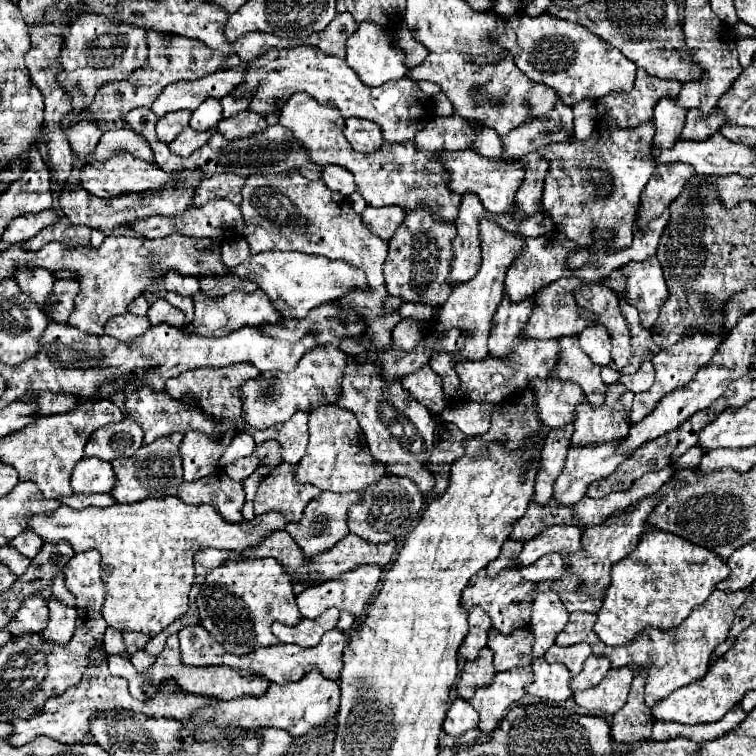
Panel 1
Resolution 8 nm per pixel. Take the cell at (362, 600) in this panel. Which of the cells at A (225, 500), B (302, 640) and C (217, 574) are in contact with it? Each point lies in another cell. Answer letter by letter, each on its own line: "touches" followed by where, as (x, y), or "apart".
A: apart
B: touches (321, 612)
C: touches (297, 605)

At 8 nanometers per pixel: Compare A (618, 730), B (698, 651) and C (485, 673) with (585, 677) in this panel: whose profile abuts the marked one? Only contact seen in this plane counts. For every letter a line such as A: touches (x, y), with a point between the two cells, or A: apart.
A: apart
B: touches (601, 656)
C: apart

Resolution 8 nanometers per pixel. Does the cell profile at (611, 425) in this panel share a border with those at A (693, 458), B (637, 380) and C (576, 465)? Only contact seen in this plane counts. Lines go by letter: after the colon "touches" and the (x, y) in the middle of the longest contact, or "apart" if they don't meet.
A: apart
B: touches (626, 387)
C: touches (594, 445)

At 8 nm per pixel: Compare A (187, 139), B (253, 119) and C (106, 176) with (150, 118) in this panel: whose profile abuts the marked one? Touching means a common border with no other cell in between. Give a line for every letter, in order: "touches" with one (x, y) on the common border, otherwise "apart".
A: touches (193, 152)
B: touches (239, 138)
C: touches (163, 168)

